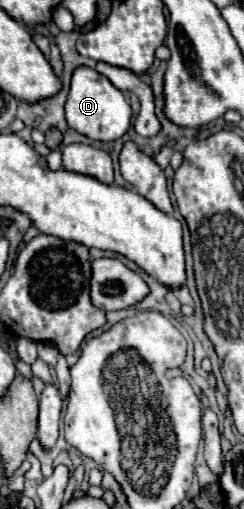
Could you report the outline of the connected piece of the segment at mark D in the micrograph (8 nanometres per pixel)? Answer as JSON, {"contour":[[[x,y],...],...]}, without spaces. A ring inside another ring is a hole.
{"contour":[[[86,66],[74,70],[70,94],[66,100],[66,120],[70,128],[88,136],[90,140],[112,142],[126,134],[126,130],[130,128],[130,118],[132,118],[132,108],[124,92],[118,90],[106,76]]]}

